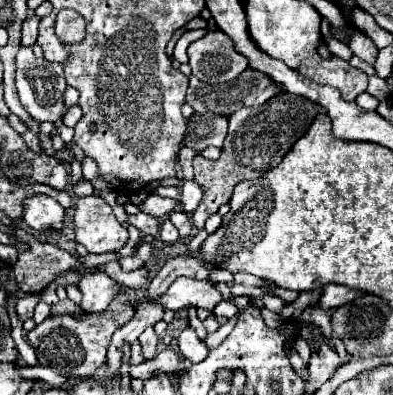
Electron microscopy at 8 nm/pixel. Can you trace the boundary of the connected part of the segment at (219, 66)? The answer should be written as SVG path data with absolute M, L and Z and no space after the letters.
M210 31L190 43L188 57L192 75L210 85L232 81L248 67L248 59L236 51L234 41L222 31Z

